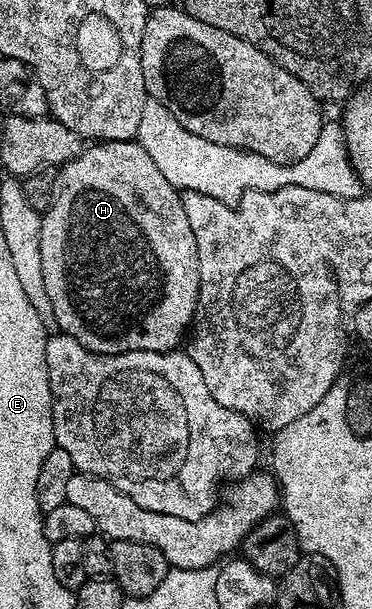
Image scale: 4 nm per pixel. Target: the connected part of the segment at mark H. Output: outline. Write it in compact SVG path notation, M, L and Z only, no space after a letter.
M137 140L132 142L104 142L95 141L93 144L87 145L81 154L78 154L61 167L60 173L56 178L56 189L52 204L42 214L42 227L40 228L40 264L44 271L44 289L48 291L48 297L52 304L52 312L54 313L54 326L59 331L68 336L72 336L76 340L80 340L80 344L84 344L84 348L88 348L98 354L120 354L128 352L140 352L147 350L148 352L168 352L169 350L177 351L178 346L187 337L188 331L191 329L192 323L195 321L198 313L198 289L200 288L200 260L196 252L196 236L192 236L192 224L188 224L188 215L184 213L184 204L179 191L175 190L172 184L168 184L168 180L164 180L164 176L160 172L160 168L156 168L156 164L152 161L152 156L148 156L148 152L144 152L144 148Z

